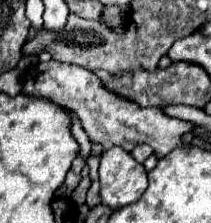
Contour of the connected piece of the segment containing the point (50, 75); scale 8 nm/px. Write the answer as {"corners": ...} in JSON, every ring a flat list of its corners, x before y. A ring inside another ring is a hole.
{"corners":[[49,60,39,64,39,72,31,74,23,82,23,94,37,96,37,98,49,98,55,104,65,106,73,114,79,116,83,130,91,138,93,144,101,144,103,150,109,150,113,146,121,146,123,150,131,152,135,144,149,144,155,154,161,158,167,152,171,152,177,146,185,146,181,142,181,134,193,130,191,122,171,118,161,108,141,108,137,102,131,102,129,98,123,98,109,88,103,86,101,78,93,74,91,70,85,70,75,64,65,64,57,60]]}

